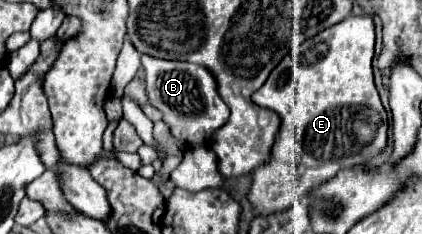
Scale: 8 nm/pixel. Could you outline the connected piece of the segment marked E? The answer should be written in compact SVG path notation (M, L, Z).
M348 16L342 22L326 28L314 38L304 40L298 48L290 50L282 62L272 70L262 88L252 94L252 102L274 110L282 124L272 146L272 158L254 170L250 188L250 202L260 214L272 214L290 206L292 192L306 196L316 184L334 178L338 170L354 168L378 156L386 148L388 118L380 102L372 76L374 56L374 22L370 16Z

